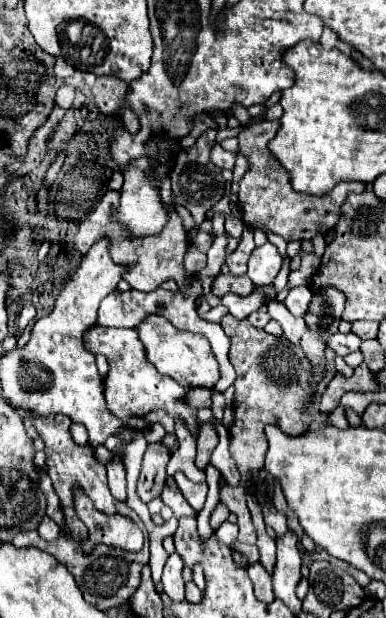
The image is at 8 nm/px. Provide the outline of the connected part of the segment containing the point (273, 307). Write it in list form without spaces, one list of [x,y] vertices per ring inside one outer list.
[[[269,301],[267,311],[283,327],[283,337],[293,345],[299,343],[299,335],[303,335],[303,331],[307,331],[307,325],[303,323],[303,319],[293,317],[287,311],[287,307],[283,307],[283,303],[279,303],[279,301]]]

